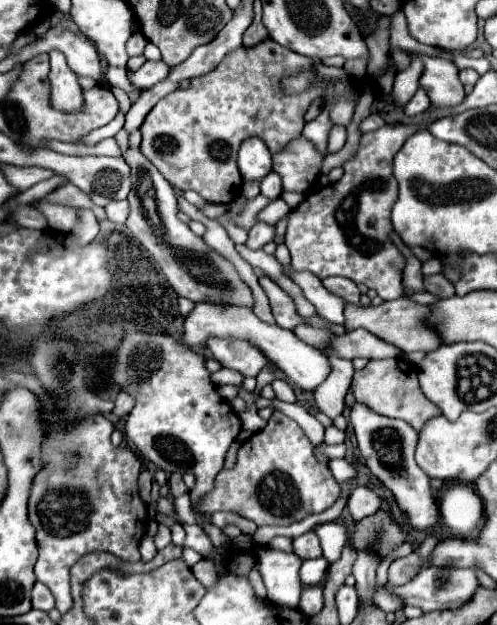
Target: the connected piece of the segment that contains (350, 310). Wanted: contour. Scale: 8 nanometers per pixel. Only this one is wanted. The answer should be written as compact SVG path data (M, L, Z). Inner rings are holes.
M406 297L396 299L396 301L384 301L378 307L372 307L372 305L362 307L362 305L354 305L354 303L346 303L344 305L344 317L346 317L344 327L346 327L346 331L354 331L358 327L364 327L370 333L374 333L376 337L384 339L386 343L398 347L404 353L412 353L412 351L426 351L428 353L428 351L434 351L436 347L440 347L440 339L432 329L428 329L422 323L426 311L428 311L428 307L418 305Z

